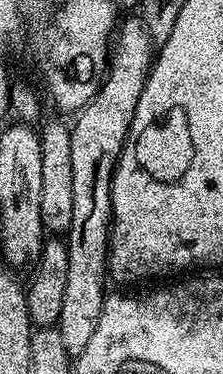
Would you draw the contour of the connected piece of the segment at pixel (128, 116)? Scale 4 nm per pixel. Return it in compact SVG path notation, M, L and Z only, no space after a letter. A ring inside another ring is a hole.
M141 19L125 20L117 25L106 76L95 96L73 117L70 130L72 222L70 231L64 236L68 250L68 278L64 285L64 303L56 327L60 339L64 341L64 350L71 358L76 358L82 353L84 346L88 346L96 330L96 322L100 322L102 307L108 295L106 284L108 285L112 208L110 183L126 135L132 126L132 118L136 114L136 102L140 102L140 94L144 94L154 56L150 35Z

